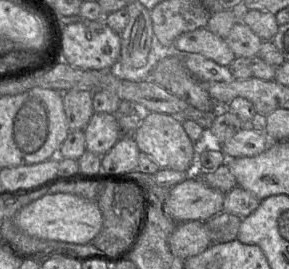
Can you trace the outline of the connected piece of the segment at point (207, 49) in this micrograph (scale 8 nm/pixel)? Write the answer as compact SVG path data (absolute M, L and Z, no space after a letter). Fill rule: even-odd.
M206 27L179 35L172 44L174 52L199 53L219 65L229 66L236 58L224 38Z

